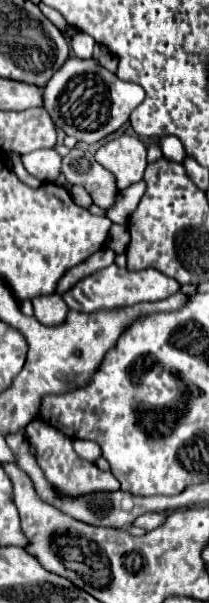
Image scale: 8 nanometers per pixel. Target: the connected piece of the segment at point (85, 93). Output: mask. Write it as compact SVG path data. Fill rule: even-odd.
M110 53L98 60L82 60L78 56L68 58L56 76L52 76L52 80L44 86L44 108L52 122L68 136L74 136L86 144L96 144L108 134L116 132L128 120L130 112L144 100L144 90L138 84L122 82L114 74L117 67L118 59Z

